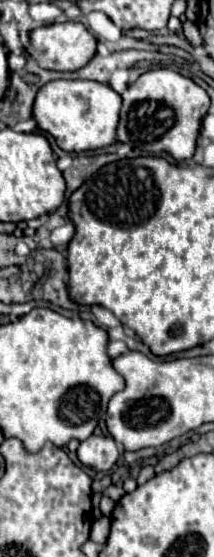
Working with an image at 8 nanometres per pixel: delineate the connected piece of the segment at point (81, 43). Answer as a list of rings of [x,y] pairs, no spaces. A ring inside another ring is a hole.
[[[74,21],[52,23],[38,27],[30,33],[30,55],[44,69],[76,71],[84,67],[94,57],[94,53],[96,53],[96,39],[82,23],[74,23]]]

